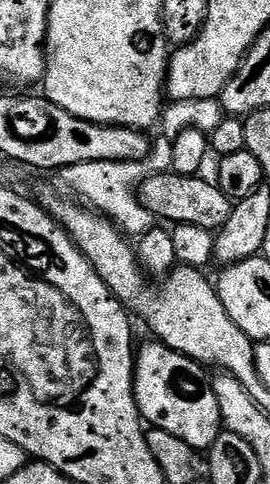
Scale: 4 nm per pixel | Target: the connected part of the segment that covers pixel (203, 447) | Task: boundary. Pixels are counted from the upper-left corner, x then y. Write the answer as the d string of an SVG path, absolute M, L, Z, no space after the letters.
M148 339L134 353L132 390L141 418L151 428L178 435L197 451L207 451L222 432L218 395L212 390L212 377L201 362L174 351L159 339Z

